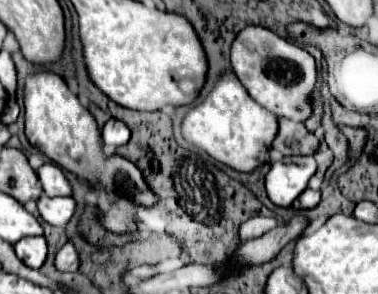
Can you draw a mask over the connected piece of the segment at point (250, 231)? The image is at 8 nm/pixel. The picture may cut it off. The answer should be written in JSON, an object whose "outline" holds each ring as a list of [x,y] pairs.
{"outline":[[[251,217],[239,225],[239,239],[247,241],[253,237],[261,237],[273,227],[275,227],[275,217]]]}

